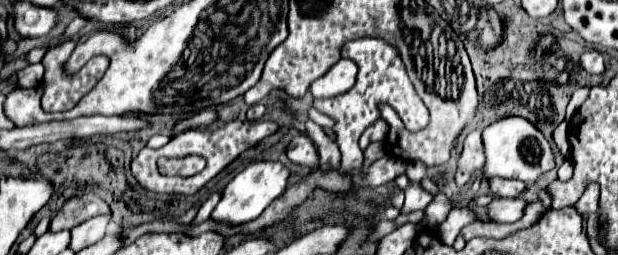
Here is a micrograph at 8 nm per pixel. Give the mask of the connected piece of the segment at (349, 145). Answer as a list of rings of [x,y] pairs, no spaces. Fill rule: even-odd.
[[[360,38],[360,40],[346,42],[342,48],[342,56],[354,60],[358,66],[356,86],[336,98],[315,99],[313,107],[335,121],[332,130],[335,137],[338,138],[341,152],[339,173],[348,174],[354,168],[360,168],[364,162],[364,152],[358,146],[358,138],[368,126],[372,126],[376,120],[382,118],[382,114],[380,114],[382,104],[392,106],[398,112],[398,116],[402,118],[404,126],[412,132],[428,126],[430,114],[428,114],[428,108],[424,106],[422,98],[414,90],[400,54],[390,44],[376,40],[376,38]]]

